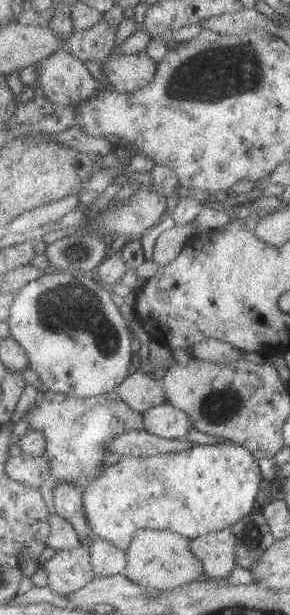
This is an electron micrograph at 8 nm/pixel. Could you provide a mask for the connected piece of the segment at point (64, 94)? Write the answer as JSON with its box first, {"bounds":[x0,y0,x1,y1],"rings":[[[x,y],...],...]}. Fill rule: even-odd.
{"bounds":[38,49,103,107],"rings":[[[69,49],[53,53],[38,63],[39,92],[45,95],[56,107],[77,106],[83,99],[96,97],[96,91],[103,87],[101,80],[92,75],[86,63],[79,60]]]}

